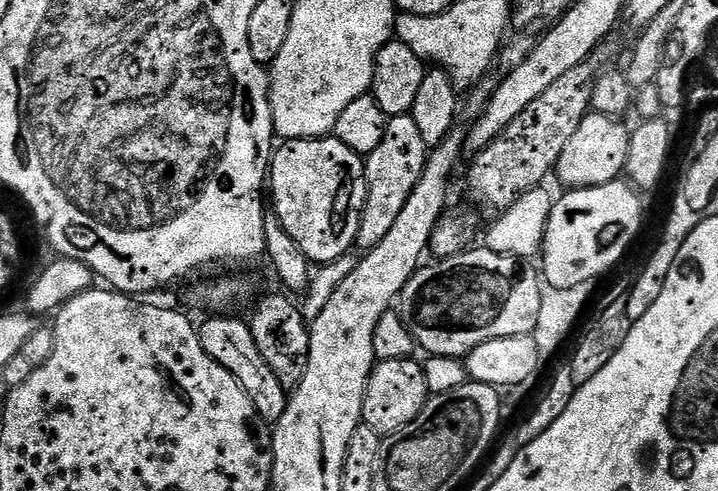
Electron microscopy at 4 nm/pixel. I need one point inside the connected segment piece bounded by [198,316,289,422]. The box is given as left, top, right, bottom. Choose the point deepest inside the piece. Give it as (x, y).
(230, 341)

